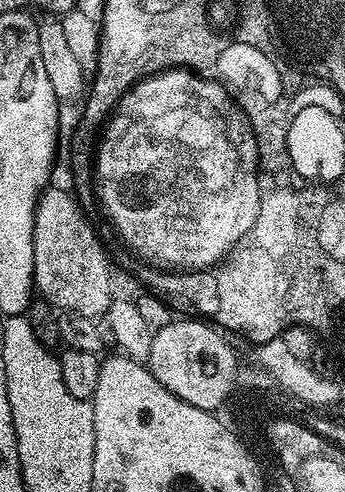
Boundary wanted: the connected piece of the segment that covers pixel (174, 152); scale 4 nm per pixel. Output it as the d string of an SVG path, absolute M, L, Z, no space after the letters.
M171 69L159 71L158 74L152 75L148 79L138 80L130 88L130 92L122 96L120 106L105 124L104 134L101 136L96 152L96 199L97 202L102 202L103 209L110 214L110 219L114 222L115 229L122 234L123 241L134 250L135 256L141 257L151 264L165 265L176 271L202 271L205 267L213 267L215 263L222 262L241 239L250 232L256 216L264 206L260 201L258 181L250 184L248 180L238 176L257 176L260 171L258 139L250 124L251 118L239 106L238 100L234 99L220 82L213 78L211 78L212 80L205 78L208 78L205 74L195 73L193 70Z

